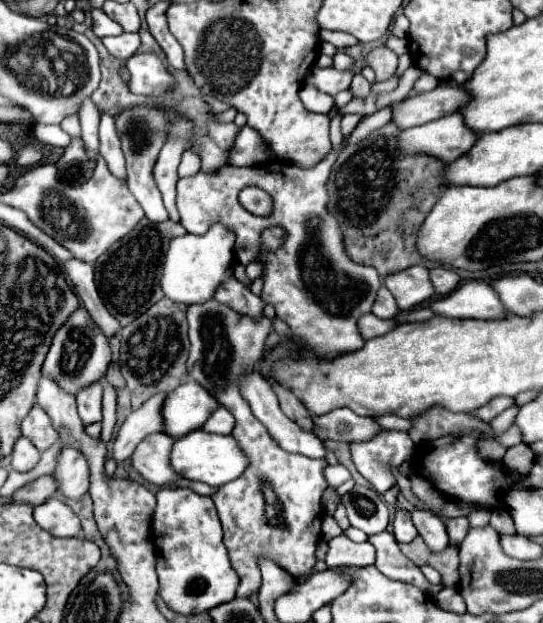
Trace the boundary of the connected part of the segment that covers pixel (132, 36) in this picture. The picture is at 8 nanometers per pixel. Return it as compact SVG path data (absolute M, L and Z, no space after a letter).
M124 32L124 34L114 36L114 38L104 38L102 42L114 58L122 58L122 60L136 54L136 50L140 48L138 32Z

